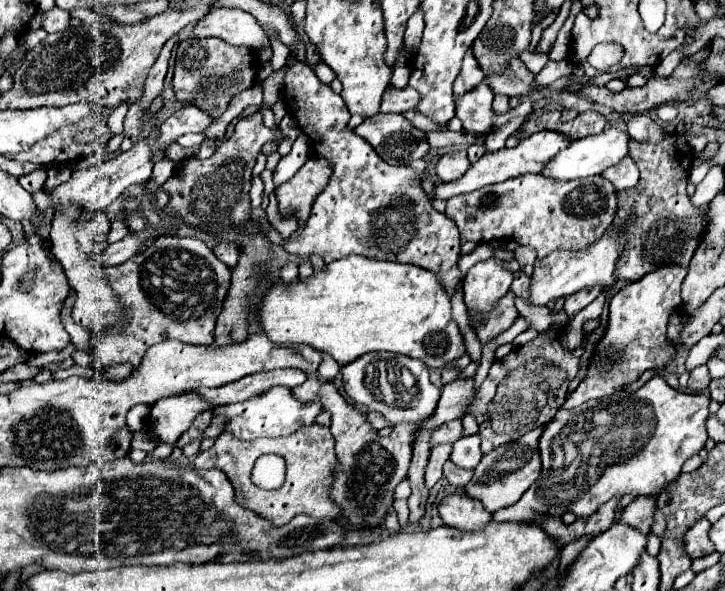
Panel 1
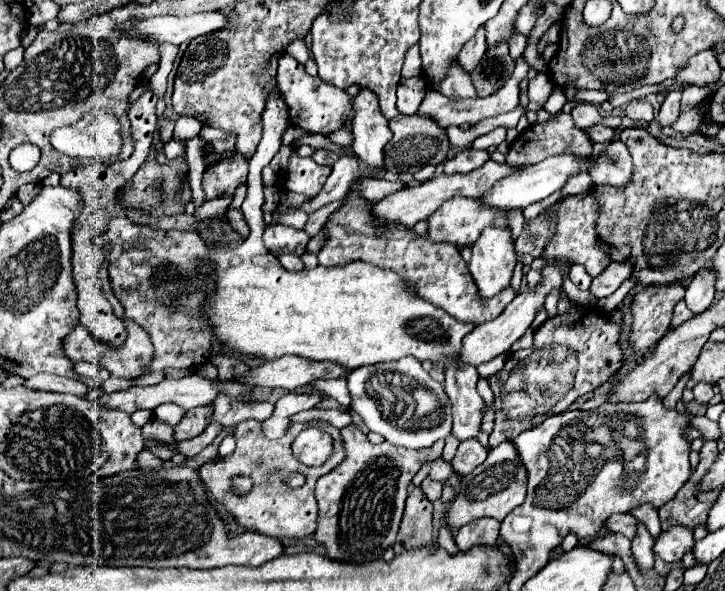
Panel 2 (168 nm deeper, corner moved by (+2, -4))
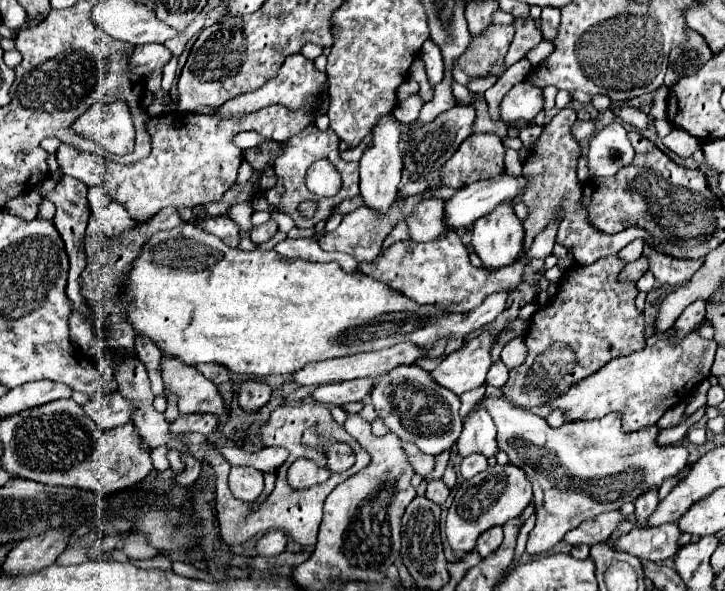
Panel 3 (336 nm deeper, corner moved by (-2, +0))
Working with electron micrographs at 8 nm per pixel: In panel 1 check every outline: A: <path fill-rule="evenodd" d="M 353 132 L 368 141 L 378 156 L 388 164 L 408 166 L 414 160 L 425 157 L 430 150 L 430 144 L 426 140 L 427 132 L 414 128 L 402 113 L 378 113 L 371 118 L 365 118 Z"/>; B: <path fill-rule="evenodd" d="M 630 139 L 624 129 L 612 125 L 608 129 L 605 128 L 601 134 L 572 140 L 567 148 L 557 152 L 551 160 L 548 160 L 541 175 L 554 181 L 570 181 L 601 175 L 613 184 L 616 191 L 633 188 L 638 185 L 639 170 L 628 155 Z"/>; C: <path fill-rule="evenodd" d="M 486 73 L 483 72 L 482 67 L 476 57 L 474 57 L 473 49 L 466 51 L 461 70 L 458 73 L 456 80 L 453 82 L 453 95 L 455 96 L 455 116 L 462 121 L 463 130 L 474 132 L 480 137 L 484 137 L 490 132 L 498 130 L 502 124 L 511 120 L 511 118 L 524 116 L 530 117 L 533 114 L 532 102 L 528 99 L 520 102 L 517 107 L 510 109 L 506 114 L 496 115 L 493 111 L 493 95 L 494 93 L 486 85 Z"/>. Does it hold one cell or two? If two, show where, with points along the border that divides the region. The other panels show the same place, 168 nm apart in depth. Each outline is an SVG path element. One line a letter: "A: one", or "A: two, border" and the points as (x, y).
A: one
B: two, border (628, 156), (624, 156), (600, 174)
C: two, border (484, 81), (480, 81), (459, 98), (455, 99)

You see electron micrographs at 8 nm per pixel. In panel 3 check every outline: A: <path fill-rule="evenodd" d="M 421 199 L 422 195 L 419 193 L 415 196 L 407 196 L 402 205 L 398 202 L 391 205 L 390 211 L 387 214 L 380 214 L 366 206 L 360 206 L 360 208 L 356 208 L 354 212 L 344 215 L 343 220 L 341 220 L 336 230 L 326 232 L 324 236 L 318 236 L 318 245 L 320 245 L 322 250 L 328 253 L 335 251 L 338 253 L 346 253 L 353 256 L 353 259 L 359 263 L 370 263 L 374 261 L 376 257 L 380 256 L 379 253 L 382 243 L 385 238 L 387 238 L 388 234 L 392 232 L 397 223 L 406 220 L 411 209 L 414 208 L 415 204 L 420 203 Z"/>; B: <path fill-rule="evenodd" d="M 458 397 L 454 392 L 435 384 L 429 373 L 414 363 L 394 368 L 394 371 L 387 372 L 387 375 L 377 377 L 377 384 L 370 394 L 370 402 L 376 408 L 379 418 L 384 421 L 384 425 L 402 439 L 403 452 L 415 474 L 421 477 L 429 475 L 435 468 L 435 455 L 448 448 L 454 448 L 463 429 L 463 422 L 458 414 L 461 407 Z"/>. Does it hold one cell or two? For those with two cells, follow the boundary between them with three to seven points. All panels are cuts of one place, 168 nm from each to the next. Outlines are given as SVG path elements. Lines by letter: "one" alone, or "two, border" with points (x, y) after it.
A: one
B: two, border (402, 441), (408, 440), (420, 450), (434, 455)

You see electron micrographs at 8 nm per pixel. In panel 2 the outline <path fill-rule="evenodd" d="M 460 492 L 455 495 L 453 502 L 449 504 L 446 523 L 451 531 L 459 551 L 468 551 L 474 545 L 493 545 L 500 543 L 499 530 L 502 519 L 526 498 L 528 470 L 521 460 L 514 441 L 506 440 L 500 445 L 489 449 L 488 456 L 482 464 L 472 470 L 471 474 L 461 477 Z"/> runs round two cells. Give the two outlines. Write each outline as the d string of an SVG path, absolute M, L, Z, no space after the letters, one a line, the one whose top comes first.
M506 440L489 449L486 460L474 468L471 474L461 477L459 481L460 492L449 504L446 518L447 526L453 532L478 518L491 517L502 521L526 498L528 470L519 456L514 441Z
M491 517L478 518L462 525L453 533L459 551L468 551L474 545L493 545L500 543L501 521Z

